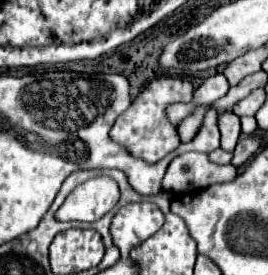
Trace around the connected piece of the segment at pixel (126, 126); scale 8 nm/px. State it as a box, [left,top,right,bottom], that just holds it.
[111,76,193,162]

